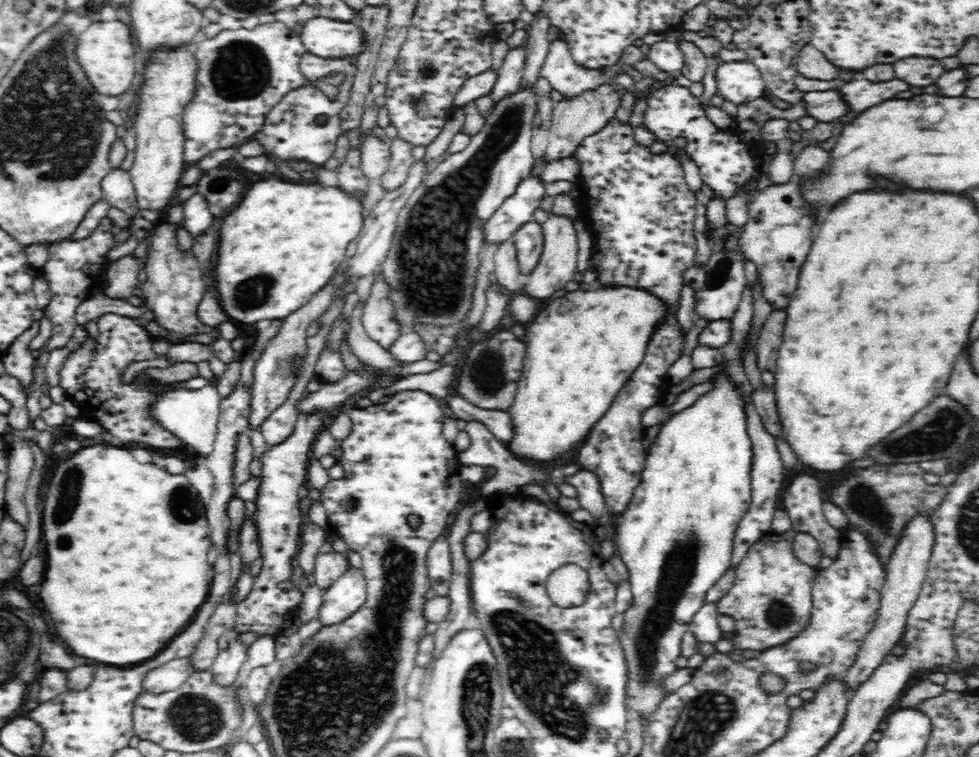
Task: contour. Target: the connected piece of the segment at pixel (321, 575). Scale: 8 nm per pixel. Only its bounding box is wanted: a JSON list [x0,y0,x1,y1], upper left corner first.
[310,551,350,590]

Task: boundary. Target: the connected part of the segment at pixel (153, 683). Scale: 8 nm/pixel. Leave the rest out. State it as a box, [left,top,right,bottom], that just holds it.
[141,657,194,694]

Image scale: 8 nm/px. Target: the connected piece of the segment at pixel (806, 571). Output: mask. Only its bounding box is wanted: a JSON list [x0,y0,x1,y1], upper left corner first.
[715,536,818,651]

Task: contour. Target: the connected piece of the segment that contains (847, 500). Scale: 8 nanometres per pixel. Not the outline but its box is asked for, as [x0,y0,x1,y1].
[829,462,947,565]

